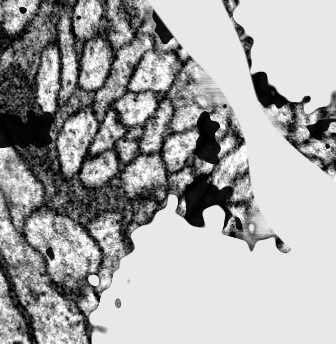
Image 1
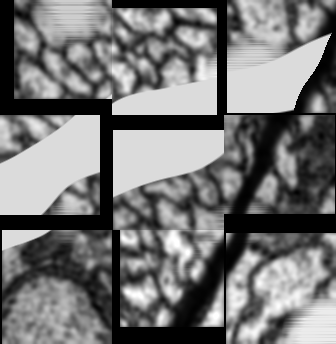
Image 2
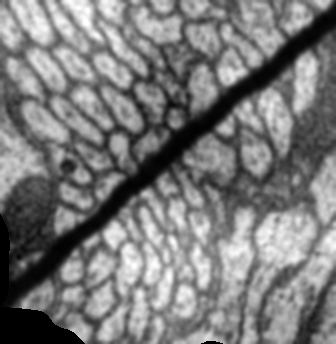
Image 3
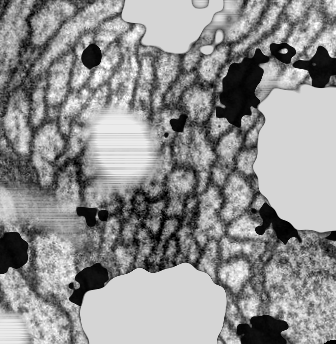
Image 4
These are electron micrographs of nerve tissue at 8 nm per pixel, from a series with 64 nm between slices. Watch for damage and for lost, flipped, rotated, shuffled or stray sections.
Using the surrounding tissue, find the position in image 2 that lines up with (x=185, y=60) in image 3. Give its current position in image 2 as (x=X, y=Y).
(x=170, y=57)

